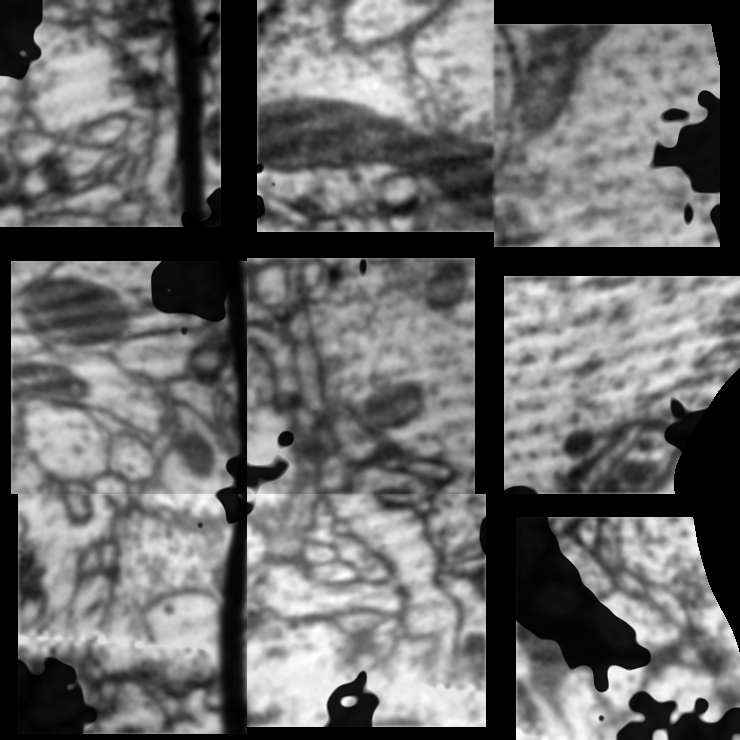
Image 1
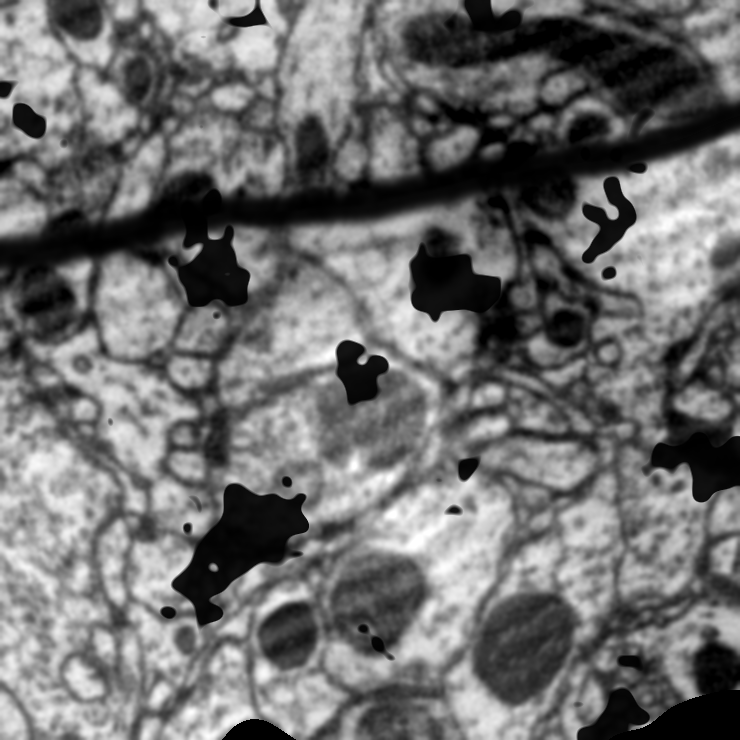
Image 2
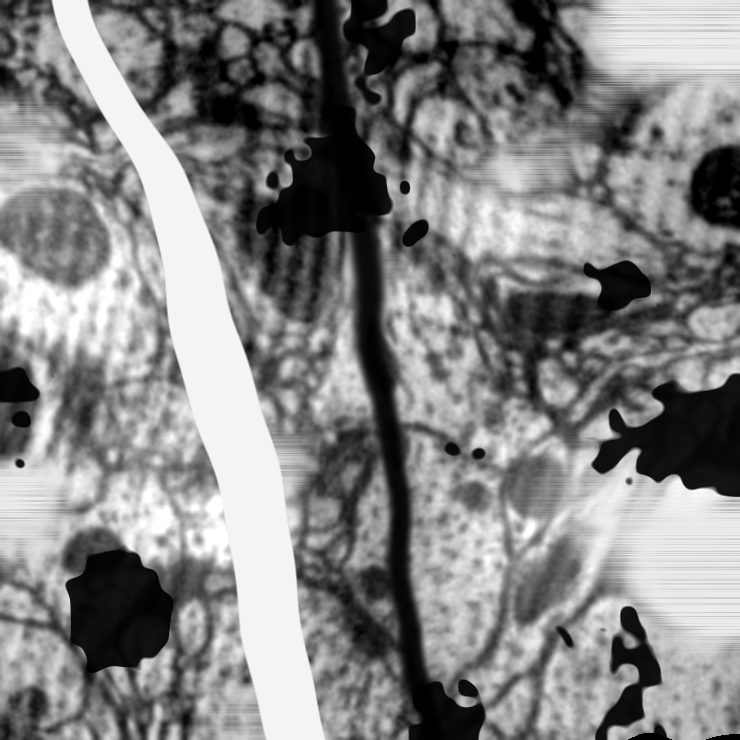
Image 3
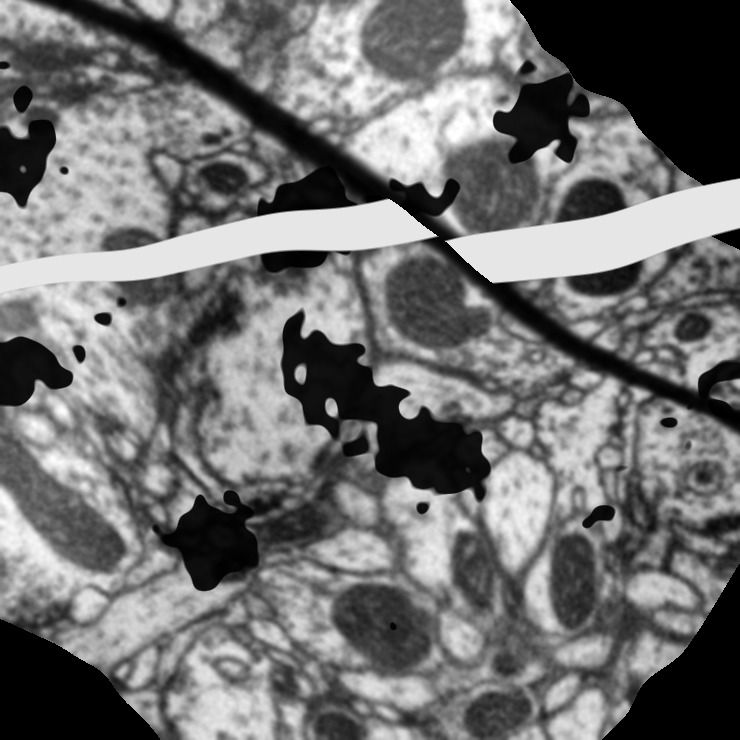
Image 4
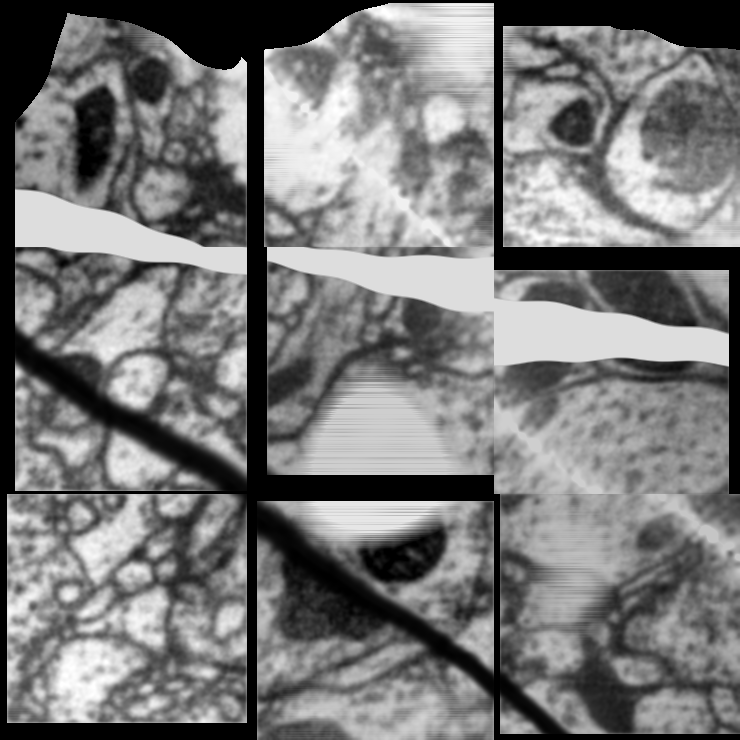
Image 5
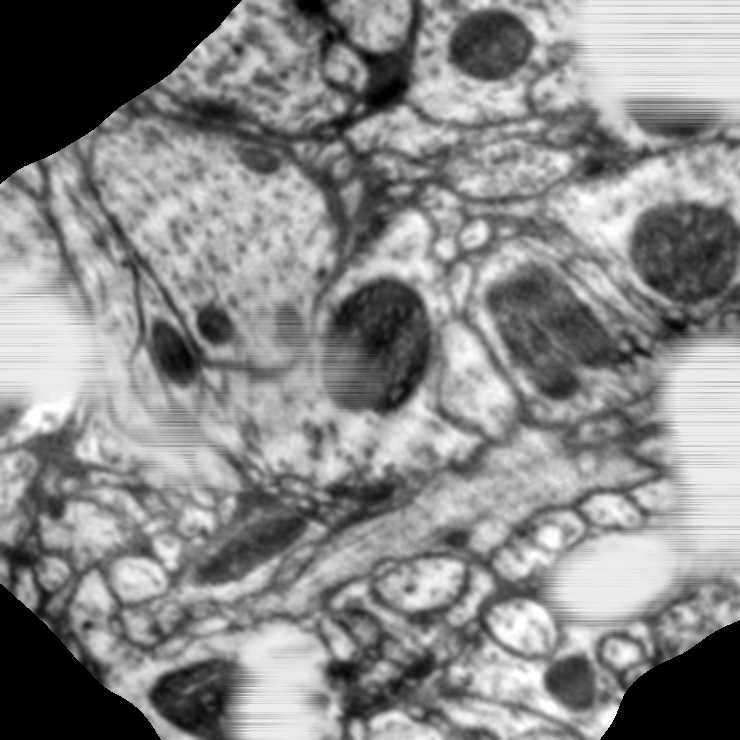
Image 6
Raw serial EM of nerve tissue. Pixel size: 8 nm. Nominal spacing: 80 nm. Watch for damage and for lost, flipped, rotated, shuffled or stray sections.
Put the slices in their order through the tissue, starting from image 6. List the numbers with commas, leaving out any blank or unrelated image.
6, 3, 5, 2, 4, 1

